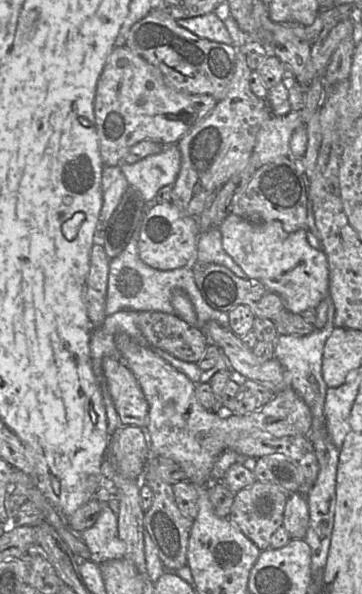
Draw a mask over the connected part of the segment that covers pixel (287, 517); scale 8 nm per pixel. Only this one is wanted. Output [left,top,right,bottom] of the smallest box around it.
[283,494,310,539]

